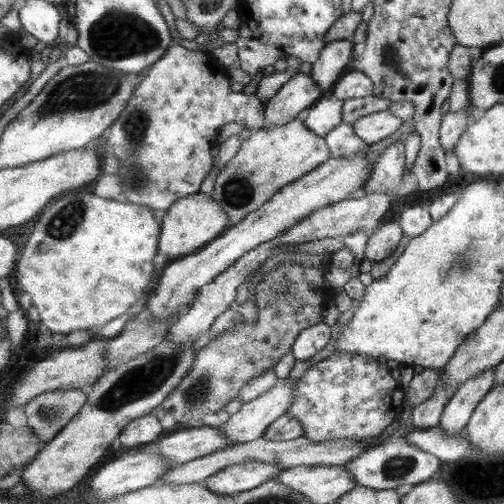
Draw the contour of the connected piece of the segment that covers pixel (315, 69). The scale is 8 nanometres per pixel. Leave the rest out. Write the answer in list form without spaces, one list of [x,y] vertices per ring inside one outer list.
[[[350,38],[327,42],[319,57],[311,63],[312,80],[315,80],[323,94],[327,94],[344,74],[346,64],[354,59],[353,42]]]

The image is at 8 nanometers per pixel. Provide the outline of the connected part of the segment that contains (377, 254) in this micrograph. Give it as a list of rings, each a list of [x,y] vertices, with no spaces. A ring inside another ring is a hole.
[[[397,222],[385,223],[370,235],[365,248],[365,258],[371,261],[388,258],[404,237],[406,234]]]

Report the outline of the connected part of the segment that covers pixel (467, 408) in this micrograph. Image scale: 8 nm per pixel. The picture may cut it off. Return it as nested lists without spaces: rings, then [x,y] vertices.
[[[493,366],[492,368],[486,368],[478,376],[461,384],[444,405],[438,427],[441,426],[447,434],[453,434],[454,436],[461,434],[478,403],[493,387],[494,377],[495,367]]]

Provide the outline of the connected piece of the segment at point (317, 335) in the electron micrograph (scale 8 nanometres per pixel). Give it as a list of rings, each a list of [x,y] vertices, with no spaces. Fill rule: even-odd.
[[[322,320],[300,331],[291,348],[291,354],[296,361],[306,361],[316,352],[320,352],[331,339],[331,327]]]

